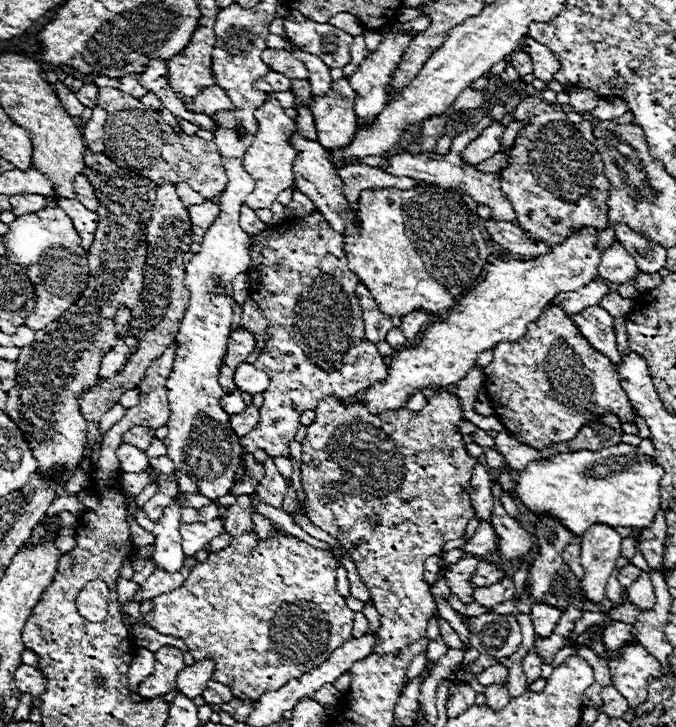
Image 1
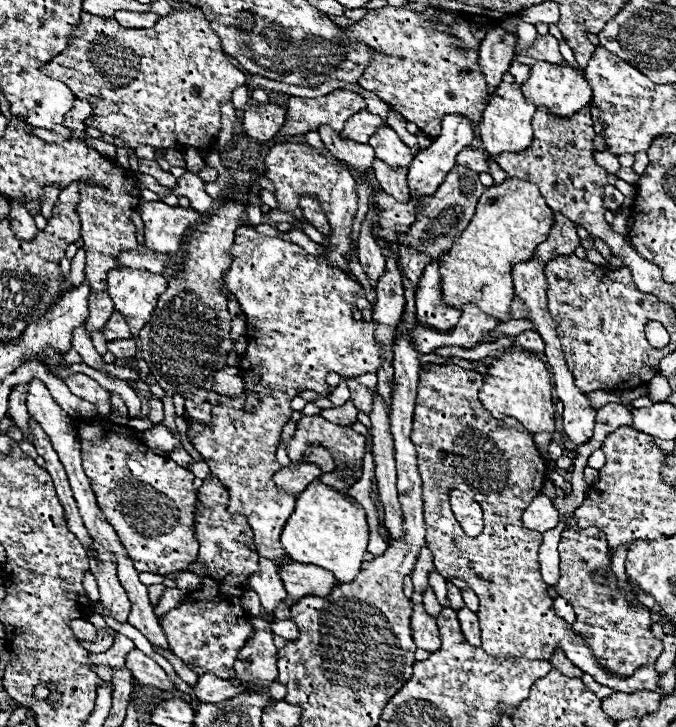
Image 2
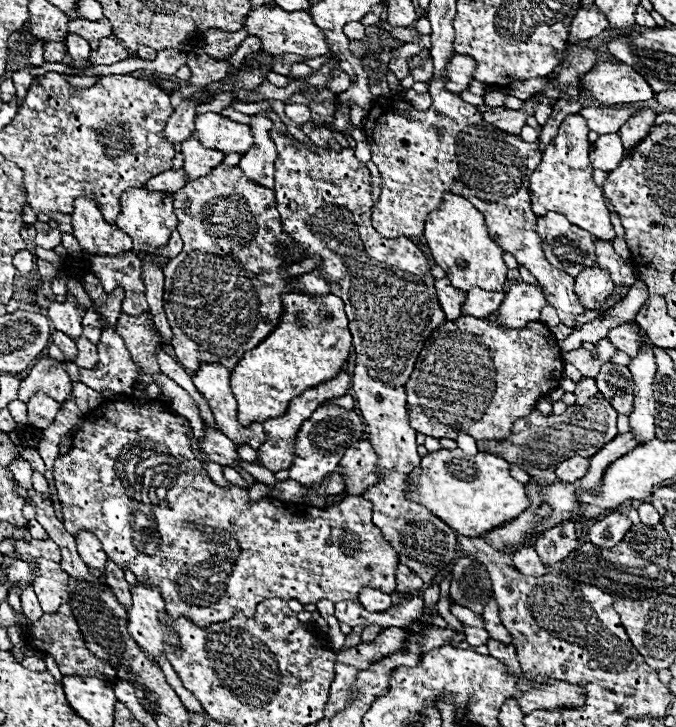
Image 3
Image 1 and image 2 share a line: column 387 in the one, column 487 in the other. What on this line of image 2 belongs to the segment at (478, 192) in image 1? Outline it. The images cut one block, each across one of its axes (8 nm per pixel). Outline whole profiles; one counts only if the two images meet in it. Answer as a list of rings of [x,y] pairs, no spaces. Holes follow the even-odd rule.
[[[464,148],[458,156],[456,156],[456,162],[468,170],[474,170],[474,172],[490,172],[488,170],[488,158],[482,150],[474,150],[474,148]]]

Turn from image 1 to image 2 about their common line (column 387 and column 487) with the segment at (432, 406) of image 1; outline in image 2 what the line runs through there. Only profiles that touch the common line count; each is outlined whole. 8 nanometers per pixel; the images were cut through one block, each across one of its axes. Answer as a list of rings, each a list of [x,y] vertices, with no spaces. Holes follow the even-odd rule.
[[[436,366],[422,368],[418,382],[418,398],[414,410],[414,430],[412,442],[418,452],[418,468],[424,482],[424,520],[426,520],[426,546],[434,556],[434,566],[444,578],[462,578],[480,598],[480,628],[482,628],[482,648],[490,656],[498,658],[526,658],[526,660],[550,660],[556,648],[560,648],[566,658],[578,666],[582,672],[590,674],[602,686],[612,688],[614,692],[636,692],[636,690],[656,690],[658,672],[654,666],[638,668],[632,676],[620,678],[614,672],[602,668],[598,658],[592,654],[592,648],[574,628],[564,622],[552,608],[554,598],[546,594],[548,584],[540,576],[538,548],[542,544],[542,534],[530,532],[522,524],[522,512],[530,506],[534,496],[540,494],[546,480],[546,460],[536,450],[530,432],[522,428],[516,420],[494,420],[490,412],[480,404],[478,392],[484,384],[484,376],[474,370],[464,370],[460,366]],[[458,488],[466,494],[474,494],[474,500],[482,506],[484,512],[484,530],[480,536],[470,538],[464,534],[448,504],[448,490]]]

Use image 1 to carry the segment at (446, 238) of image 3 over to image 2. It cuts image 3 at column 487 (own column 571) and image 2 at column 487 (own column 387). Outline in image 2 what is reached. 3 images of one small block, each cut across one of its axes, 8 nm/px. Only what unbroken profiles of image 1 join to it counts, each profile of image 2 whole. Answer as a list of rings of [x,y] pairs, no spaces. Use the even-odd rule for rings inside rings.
[[[504,352],[490,362],[490,376],[484,378],[480,390],[480,402],[496,418],[504,420],[506,416],[516,418],[528,432],[556,432],[556,406],[552,404],[552,384],[544,360],[528,352]]]

